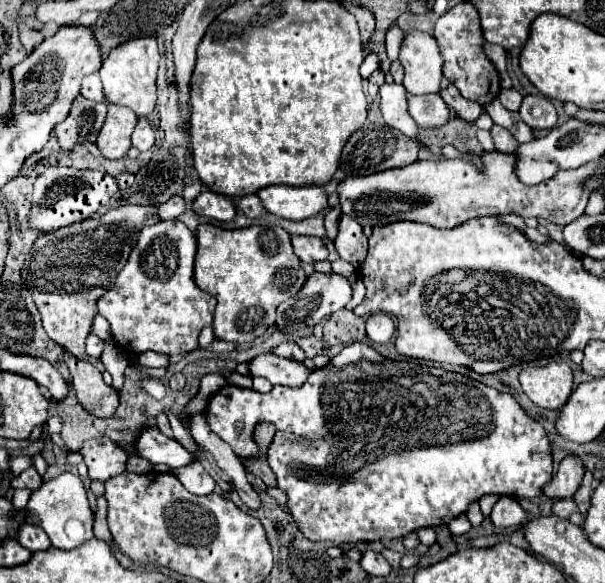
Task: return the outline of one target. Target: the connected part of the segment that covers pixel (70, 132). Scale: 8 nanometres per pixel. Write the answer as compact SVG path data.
M78 95L64 121L54 127L54 135L62 149L72 149L80 143L94 143L106 119L106 103L94 103Z

